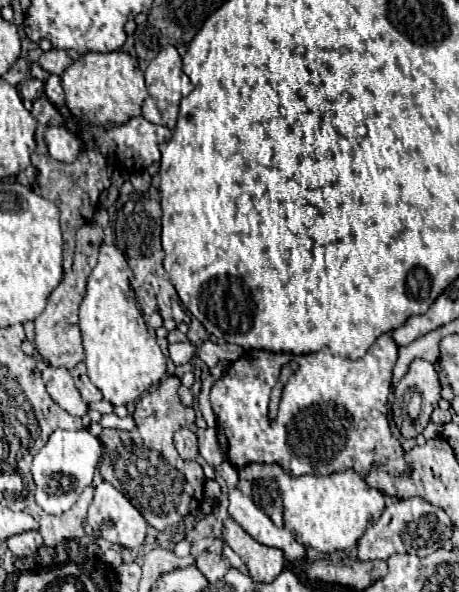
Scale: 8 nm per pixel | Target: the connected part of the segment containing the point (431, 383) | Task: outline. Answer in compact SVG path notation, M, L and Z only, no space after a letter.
M424 359L412 361L408 373L394 387L392 419L394 419L394 425L400 429L400 435L404 439L416 439L422 433L422 429L430 423L430 415L438 401L440 401L440 383L438 383L438 373L434 365Z

